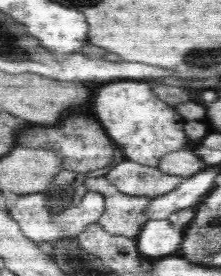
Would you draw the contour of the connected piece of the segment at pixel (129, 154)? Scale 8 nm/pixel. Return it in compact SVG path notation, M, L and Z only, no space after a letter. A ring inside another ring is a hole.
M114 81L114 83L106 83L98 89L93 89L94 101L91 101L92 115L102 124L106 130L106 134L113 141L114 145L122 151L125 159L134 160L138 163L157 167L158 162L163 155L184 149L188 139L184 133L184 123L182 117L166 103L162 103L160 99L156 99L150 91L148 83L140 83L140 81Z

